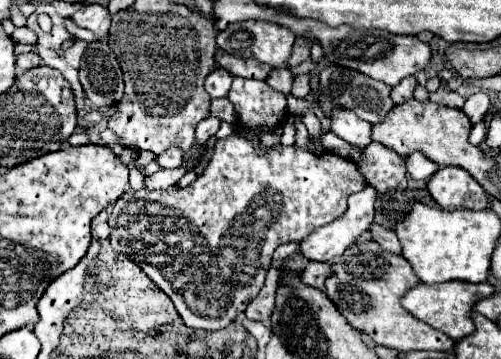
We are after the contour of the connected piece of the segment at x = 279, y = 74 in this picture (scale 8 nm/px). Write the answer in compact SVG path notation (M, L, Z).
M283 67L283 69L273 69L271 75L267 77L267 85L271 85L275 91L279 93L285 93L289 95L291 87L293 87L293 79L295 75L289 71L289 67Z

